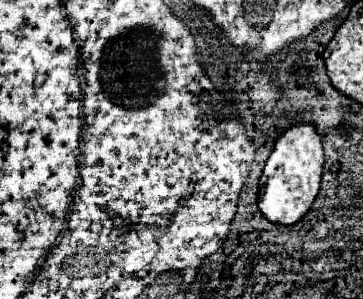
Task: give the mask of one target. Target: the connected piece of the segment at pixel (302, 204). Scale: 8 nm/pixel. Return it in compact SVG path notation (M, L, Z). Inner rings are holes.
M292 125L284 135L278 137L272 155L266 161L260 179L260 213L276 225L294 225L310 209L320 191L324 173L324 151L322 139L312 125Z

